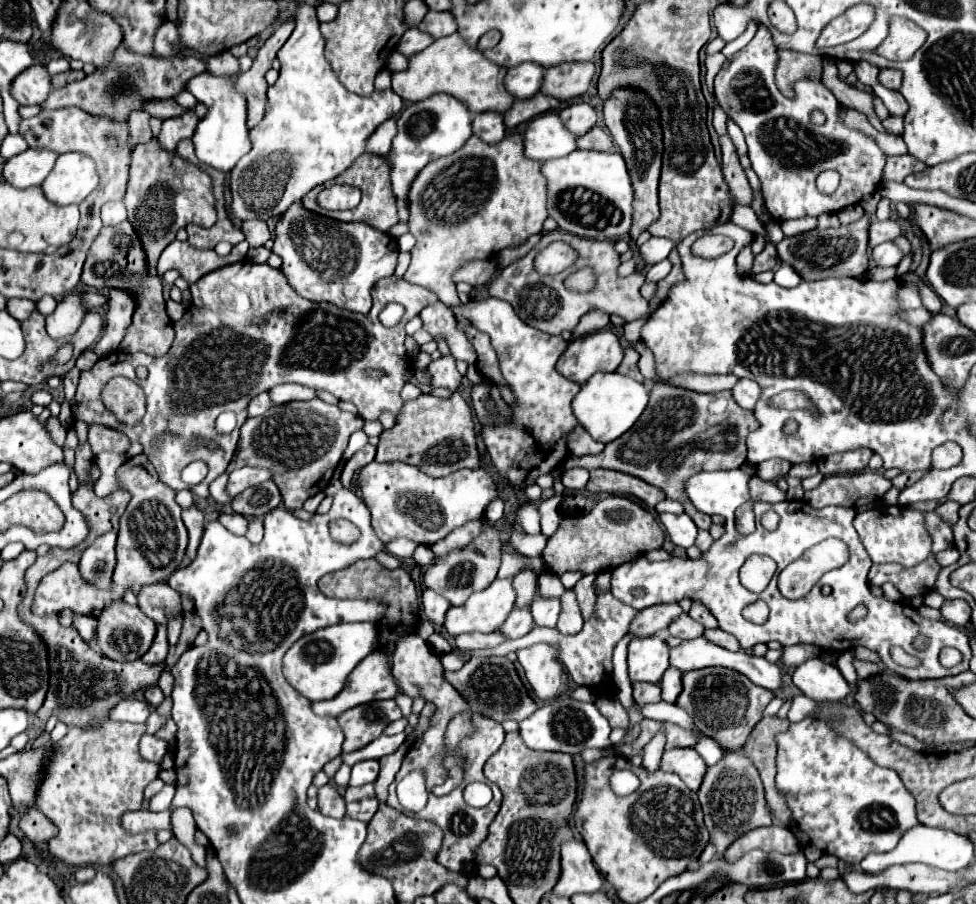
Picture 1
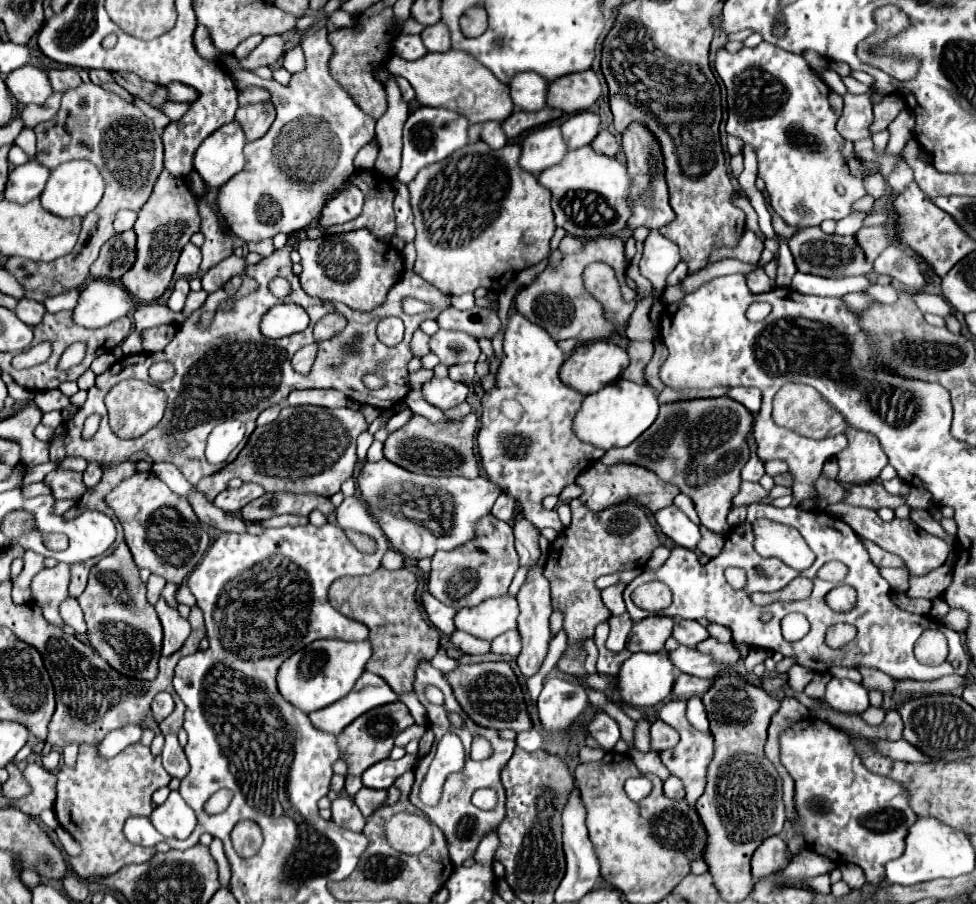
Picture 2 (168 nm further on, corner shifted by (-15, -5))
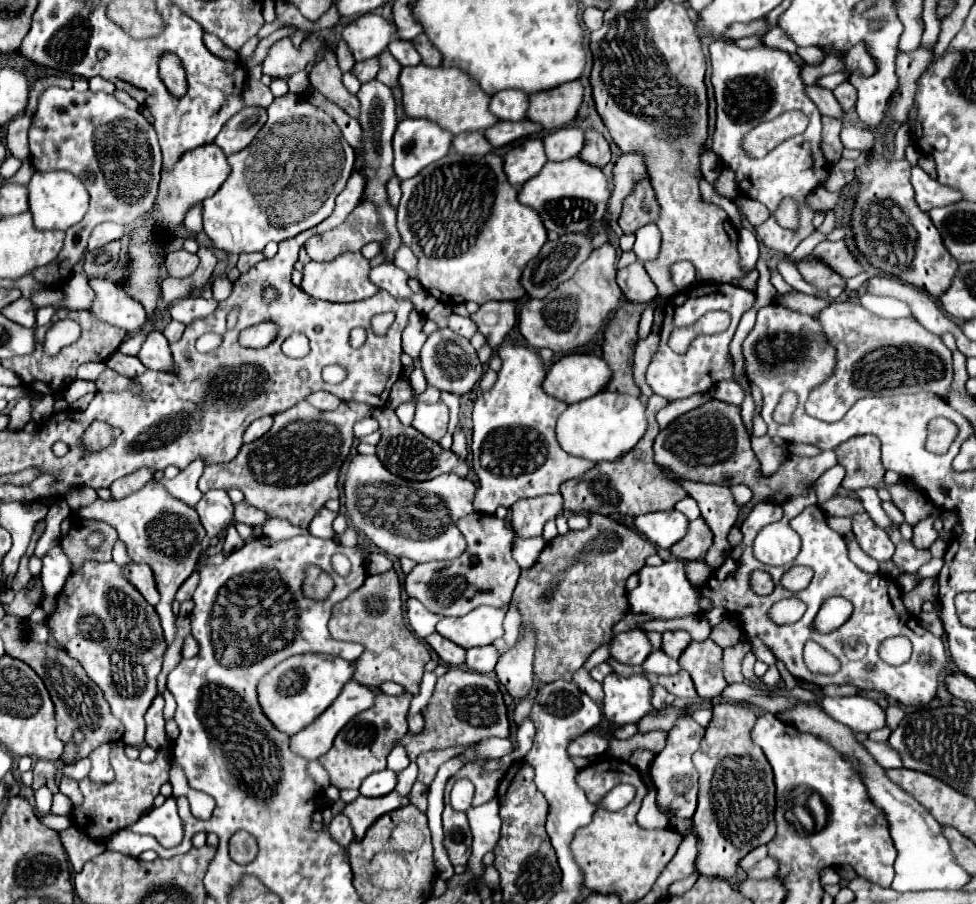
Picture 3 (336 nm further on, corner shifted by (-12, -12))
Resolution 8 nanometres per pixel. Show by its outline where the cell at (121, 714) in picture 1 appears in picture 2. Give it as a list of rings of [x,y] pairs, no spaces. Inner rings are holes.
[[[130,725],[120,731],[112,731],[98,743],[98,755],[104,759],[110,759],[116,753],[120,753],[122,749],[126,749],[128,745],[138,743],[140,735],[142,735],[142,727],[138,727],[138,725]]]

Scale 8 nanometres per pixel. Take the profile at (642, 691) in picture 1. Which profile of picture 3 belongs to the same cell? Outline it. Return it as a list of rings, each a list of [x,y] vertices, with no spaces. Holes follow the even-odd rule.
[[[689,714],[681,716],[669,730],[667,746],[655,756],[651,764],[651,778],[657,788],[657,804],[669,808],[677,818],[691,818],[697,808],[697,770],[691,762],[691,756],[699,750],[703,736],[703,726],[699,726]]]

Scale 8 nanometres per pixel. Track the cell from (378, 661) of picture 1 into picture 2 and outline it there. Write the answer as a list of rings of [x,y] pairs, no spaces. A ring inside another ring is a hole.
[[[364,671],[360,681],[356,681],[356,689],[352,689],[348,697],[342,697],[340,701],[310,713],[308,717],[316,729],[338,735],[362,713],[394,701],[398,701],[398,695],[388,687],[388,683],[382,677]]]

